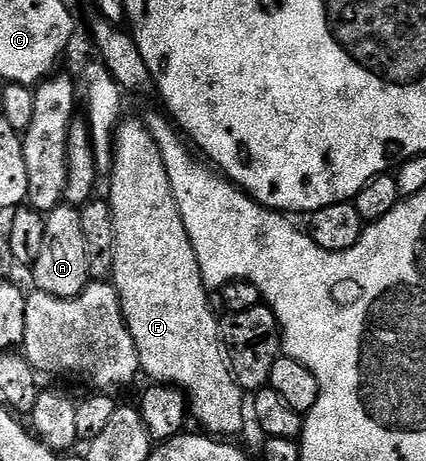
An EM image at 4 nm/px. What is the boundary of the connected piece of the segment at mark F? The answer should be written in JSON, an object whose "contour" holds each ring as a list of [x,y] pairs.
{"contour":[[[123,118],[119,122],[114,132],[114,154],[112,156],[112,170],[109,172],[110,178],[110,195],[108,194],[108,202],[112,209],[112,221],[116,225],[116,261],[114,262],[114,274],[112,282],[118,291],[120,297],[120,305],[122,312],[126,318],[128,329],[132,333],[132,341],[136,341],[136,353],[138,354],[138,366],[143,372],[146,371],[151,375],[153,382],[158,385],[173,385],[186,395],[188,411],[191,416],[198,418],[198,423],[203,432],[209,433],[214,437],[234,437],[230,435],[238,435],[246,427],[246,419],[248,423],[248,403],[244,398],[242,386],[234,379],[234,374],[230,372],[230,365],[224,358],[222,349],[222,341],[218,338],[219,316],[215,314],[209,307],[207,297],[208,288],[204,285],[204,281],[200,277],[200,265],[196,261],[196,249],[192,249],[192,241],[188,237],[188,233],[184,229],[184,221],[180,217],[180,209],[176,205],[176,197],[174,190],[168,179],[168,169],[164,167],[164,157],[149,126],[145,122],[141,123],[138,119]]]}

